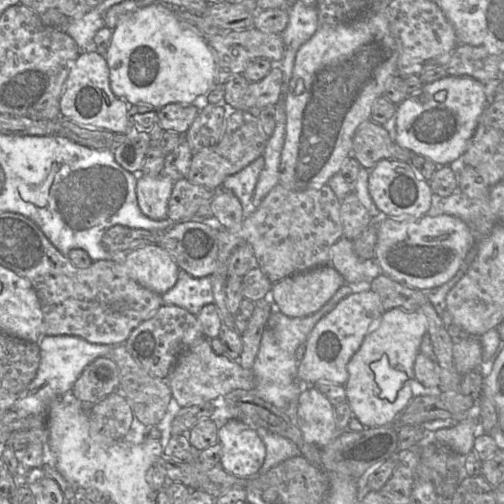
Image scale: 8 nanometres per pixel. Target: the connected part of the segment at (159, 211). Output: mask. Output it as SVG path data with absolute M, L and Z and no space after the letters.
M162 174L155 177L137 175L136 194L141 212L153 220L165 219L174 183Z

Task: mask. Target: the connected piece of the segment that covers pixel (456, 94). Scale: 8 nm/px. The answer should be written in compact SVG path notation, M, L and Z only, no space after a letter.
M444 76L424 84L419 94L409 95L396 107L395 143L438 166L449 165L466 151L478 119L489 102L484 84L471 77Z

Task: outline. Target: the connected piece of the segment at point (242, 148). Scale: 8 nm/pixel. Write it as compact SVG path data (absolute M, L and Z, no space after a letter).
M230 110L220 141L193 154L187 180L209 189L225 188L223 183L227 177L238 173L258 157L264 157L267 138L256 111Z

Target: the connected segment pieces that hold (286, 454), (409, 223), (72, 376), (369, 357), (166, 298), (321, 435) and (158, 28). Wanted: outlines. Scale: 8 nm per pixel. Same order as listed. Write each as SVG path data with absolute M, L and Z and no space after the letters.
M255 427L255 430L266 447L265 460L257 475L262 476L281 462L301 455L297 446L287 438L273 434L263 427Z
M427 214L421 218L414 218L411 216L394 216L383 219L381 222L372 222L371 220L371 223L378 223L378 239L374 257L377 260L382 272L403 285L423 291L428 291L448 282L457 273L474 243L474 236L469 225L457 217L447 214L438 216L430 216Z
M70 335L42 336L38 341L40 348L40 364L34 380L14 404L31 416L47 417L50 404L67 392L72 392L73 386L83 370L99 357L110 353L113 346L92 344L86 340Z
M400 308L390 309L382 315L378 328L373 328L366 337L360 349L348 363L348 380L345 384L346 399L353 415L365 427L379 427L394 424L400 414L413 400L411 380L415 380L414 364L421 352L423 336L427 333L428 321L422 312L407 312Z
M179 270L174 286L162 296L162 305L175 305L198 316L202 307L213 303L211 278L195 278Z
M315 386L301 392L298 398L297 420L304 440L320 448L339 435L335 407Z
M158 1L120 18L105 58L109 67L112 92L130 104L147 105L154 111L169 103L192 104L216 83L215 59L206 40L183 27L175 12Z

